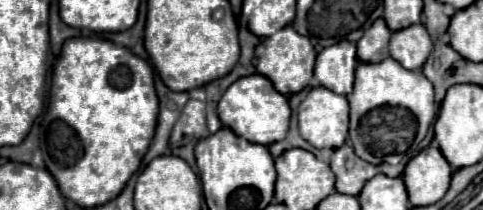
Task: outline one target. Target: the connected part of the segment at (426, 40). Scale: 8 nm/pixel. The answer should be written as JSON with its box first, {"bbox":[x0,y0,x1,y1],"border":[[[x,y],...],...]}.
{"bbox":[390,24,432,70],"border":[[[412,24],[390,38],[390,56],[408,70],[418,70],[426,62],[432,50],[432,40],[422,24]]]}

